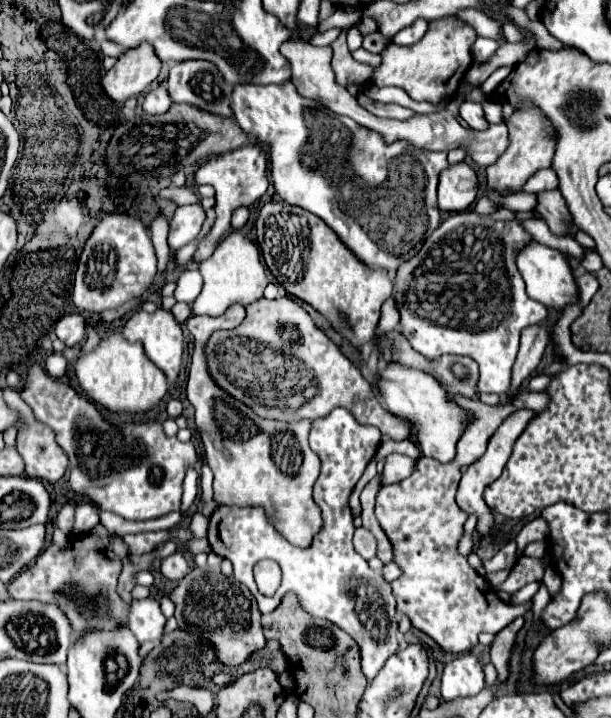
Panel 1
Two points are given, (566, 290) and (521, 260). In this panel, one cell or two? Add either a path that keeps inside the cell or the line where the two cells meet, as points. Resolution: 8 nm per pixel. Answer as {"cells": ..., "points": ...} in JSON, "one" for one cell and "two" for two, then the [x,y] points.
{"cells":"one","points":[[541,283]]}

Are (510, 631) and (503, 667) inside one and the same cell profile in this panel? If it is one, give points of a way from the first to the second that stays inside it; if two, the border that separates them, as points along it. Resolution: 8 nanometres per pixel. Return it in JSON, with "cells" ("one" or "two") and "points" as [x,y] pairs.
{"cells":"one","points":[[504,649]]}

